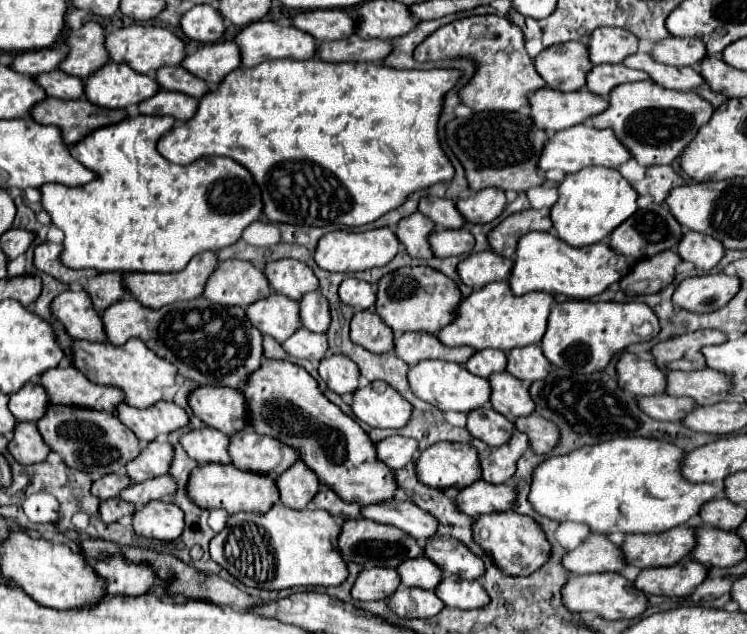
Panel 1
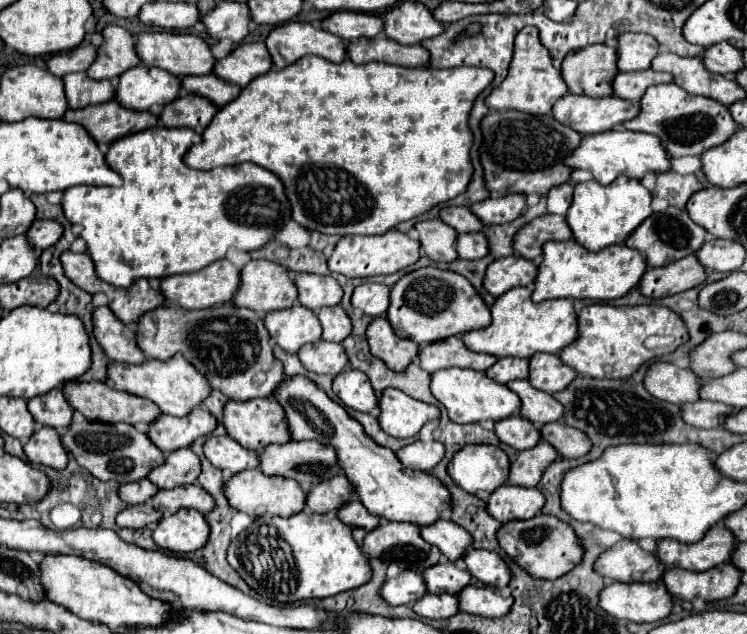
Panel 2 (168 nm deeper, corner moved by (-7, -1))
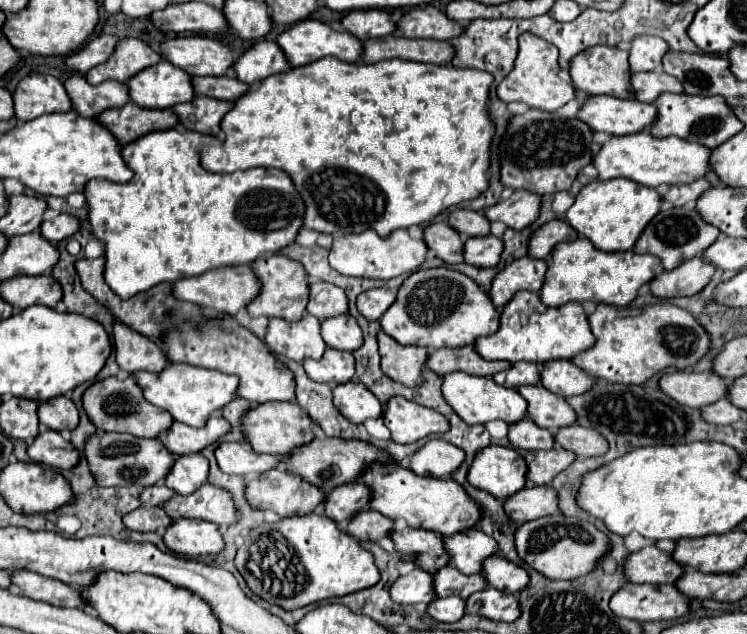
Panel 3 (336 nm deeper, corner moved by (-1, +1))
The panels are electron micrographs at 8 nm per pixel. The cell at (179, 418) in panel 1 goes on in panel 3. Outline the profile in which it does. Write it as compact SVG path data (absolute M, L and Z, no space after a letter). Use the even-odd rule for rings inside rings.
M213 414L203 428L193 428L187 424L173 422L171 430L165 430L159 440L171 454L185 456L185 454L199 454L203 448L221 440L227 432L231 432L231 424L223 418L223 414Z

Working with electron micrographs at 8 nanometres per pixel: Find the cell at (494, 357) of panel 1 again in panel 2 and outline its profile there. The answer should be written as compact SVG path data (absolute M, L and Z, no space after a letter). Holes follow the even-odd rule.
M505 356L505 358L499 358L493 368L489 368L485 372L491 380L499 382L499 384L507 384L509 380L517 380L517 378L527 378L529 374L529 362L527 360L521 360L521 358L511 358L511 356Z

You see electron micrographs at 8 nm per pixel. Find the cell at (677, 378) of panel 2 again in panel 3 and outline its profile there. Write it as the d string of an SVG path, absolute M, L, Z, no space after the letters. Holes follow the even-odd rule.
M673 372L661 380L663 392L671 394L679 404L691 408L703 408L711 402L727 398L729 382L713 372Z

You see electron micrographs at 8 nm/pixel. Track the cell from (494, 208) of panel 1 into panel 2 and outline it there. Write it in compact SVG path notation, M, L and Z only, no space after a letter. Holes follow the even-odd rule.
M507 194L507 196L501 196L501 198L487 198L487 200L475 202L471 206L471 212L487 226L511 222L523 210L525 210L525 196L521 196L521 194Z

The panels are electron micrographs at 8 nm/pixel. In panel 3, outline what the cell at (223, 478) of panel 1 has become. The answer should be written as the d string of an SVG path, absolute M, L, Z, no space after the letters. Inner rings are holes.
M275 468L275 470L269 470L267 474L261 474L259 478L251 480L247 484L247 502L259 510L273 510L283 518L295 516L295 514L305 516L305 514L311 514L319 504L325 502L325 490L305 482L299 474Z

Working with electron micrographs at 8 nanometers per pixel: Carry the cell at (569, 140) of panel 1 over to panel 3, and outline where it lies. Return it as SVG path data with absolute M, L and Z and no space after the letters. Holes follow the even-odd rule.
M649 132L629 134L627 138L611 138L603 144L593 164L601 180L629 178L641 186L657 188L659 184L691 184L711 172L711 150L699 142L683 138L655 138Z

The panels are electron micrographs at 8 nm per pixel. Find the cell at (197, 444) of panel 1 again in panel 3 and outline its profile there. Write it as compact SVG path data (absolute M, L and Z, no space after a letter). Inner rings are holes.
M223 442L215 450L215 458L225 474L237 474L243 478L259 476L271 468L277 468L281 462L275 456L257 454L249 442Z

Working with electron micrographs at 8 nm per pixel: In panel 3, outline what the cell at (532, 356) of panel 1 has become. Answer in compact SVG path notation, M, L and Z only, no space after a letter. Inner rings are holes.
M571 360L569 362L549 362L541 368L541 386L551 390L557 396L577 396L593 390L597 378L577 368Z

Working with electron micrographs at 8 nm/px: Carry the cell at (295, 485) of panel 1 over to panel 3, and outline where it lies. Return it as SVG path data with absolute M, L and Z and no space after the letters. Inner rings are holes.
M361 480L343 484L327 494L325 514L335 522L351 520L355 514L365 510L369 502L371 502L371 488L367 484L363 484Z

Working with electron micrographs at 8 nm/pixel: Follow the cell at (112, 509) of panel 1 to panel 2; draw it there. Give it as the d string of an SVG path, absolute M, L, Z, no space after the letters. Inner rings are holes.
M149 502L137 504L137 506L127 506L117 514L117 526L125 528L143 528L147 524L155 524L161 518L161 512L151 508Z

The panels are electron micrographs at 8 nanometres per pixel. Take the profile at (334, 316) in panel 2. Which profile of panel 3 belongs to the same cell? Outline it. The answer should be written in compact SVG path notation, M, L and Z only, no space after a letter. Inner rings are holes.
M353 316L329 318L321 322L321 334L329 348L355 352L363 346L363 332Z

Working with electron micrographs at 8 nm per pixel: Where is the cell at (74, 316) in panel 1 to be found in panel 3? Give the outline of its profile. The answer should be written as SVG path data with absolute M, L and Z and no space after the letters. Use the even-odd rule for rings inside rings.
M117 322L113 326L113 336L115 336L117 364L123 372L135 374L145 370L159 374L169 366L167 354L157 342L129 330L125 324Z

